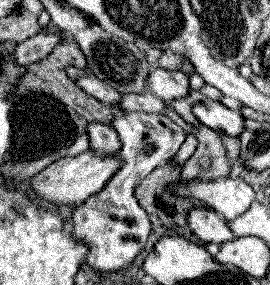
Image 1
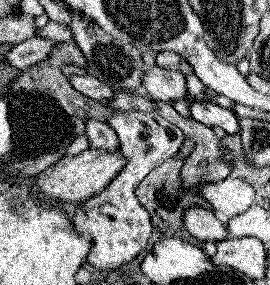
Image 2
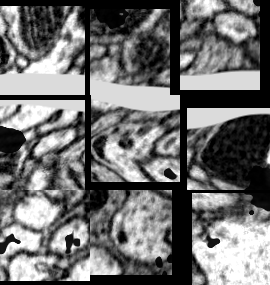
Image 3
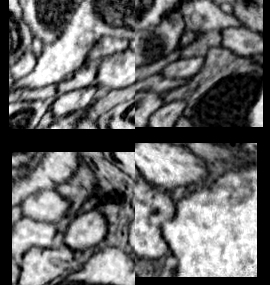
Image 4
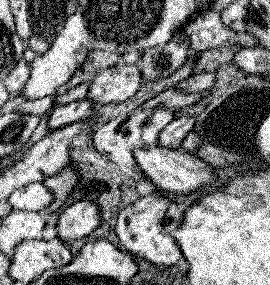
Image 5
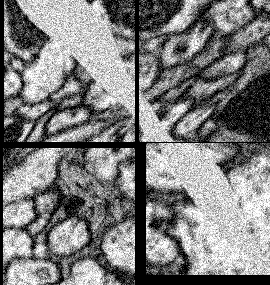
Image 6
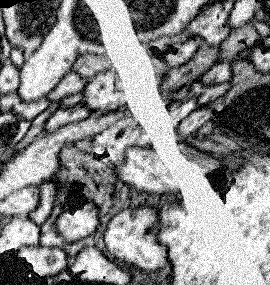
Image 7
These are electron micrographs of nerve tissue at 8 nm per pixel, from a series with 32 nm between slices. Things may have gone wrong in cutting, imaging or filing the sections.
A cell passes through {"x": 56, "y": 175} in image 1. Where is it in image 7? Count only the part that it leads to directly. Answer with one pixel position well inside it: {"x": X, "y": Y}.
{"x": 153, "y": 171}

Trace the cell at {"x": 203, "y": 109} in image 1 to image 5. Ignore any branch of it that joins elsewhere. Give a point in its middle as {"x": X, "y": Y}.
{"x": 74, "y": 112}

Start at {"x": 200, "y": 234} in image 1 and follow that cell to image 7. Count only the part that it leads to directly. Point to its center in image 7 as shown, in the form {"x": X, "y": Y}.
{"x": 80, "y": 220}

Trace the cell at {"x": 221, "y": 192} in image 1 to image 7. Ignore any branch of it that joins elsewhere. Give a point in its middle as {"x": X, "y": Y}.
{"x": 21, "y": 202}

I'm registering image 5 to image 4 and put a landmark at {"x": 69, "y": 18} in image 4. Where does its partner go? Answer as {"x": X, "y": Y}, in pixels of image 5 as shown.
{"x": 60, "y": 32}

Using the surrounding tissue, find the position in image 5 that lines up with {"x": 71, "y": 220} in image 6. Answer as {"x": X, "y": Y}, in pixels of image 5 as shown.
{"x": 85, "y": 202}

